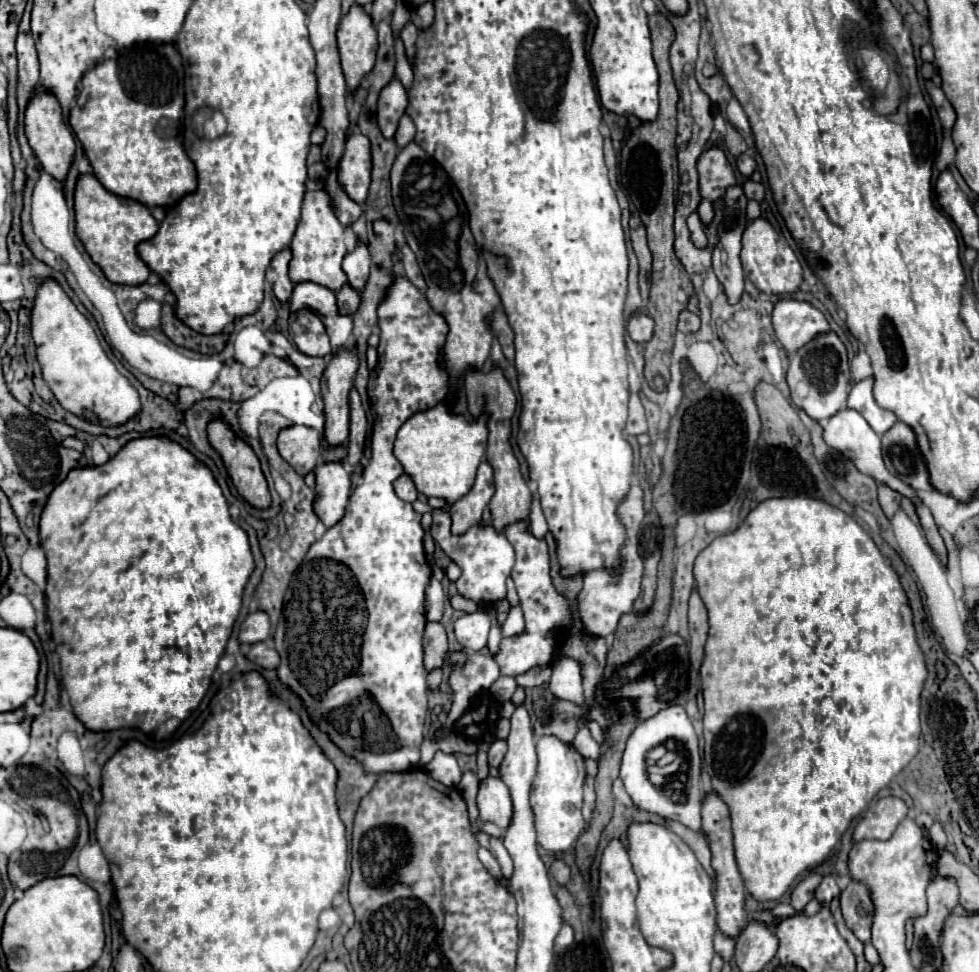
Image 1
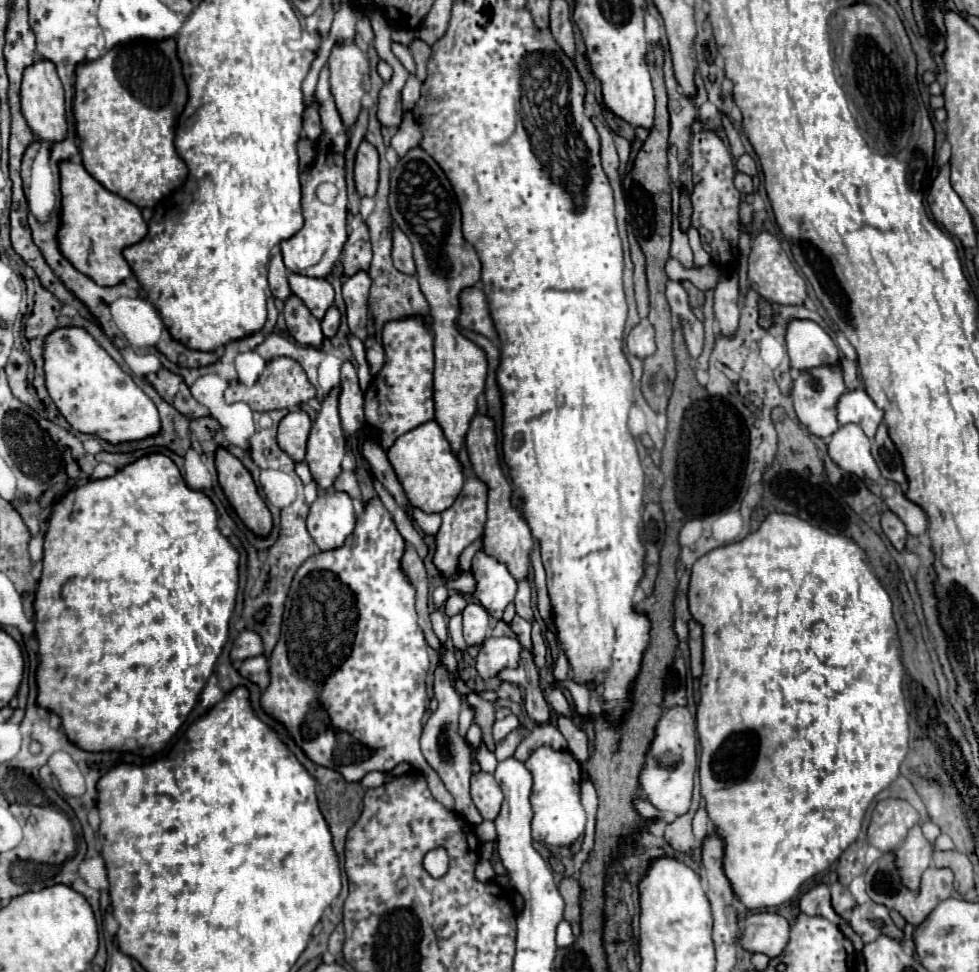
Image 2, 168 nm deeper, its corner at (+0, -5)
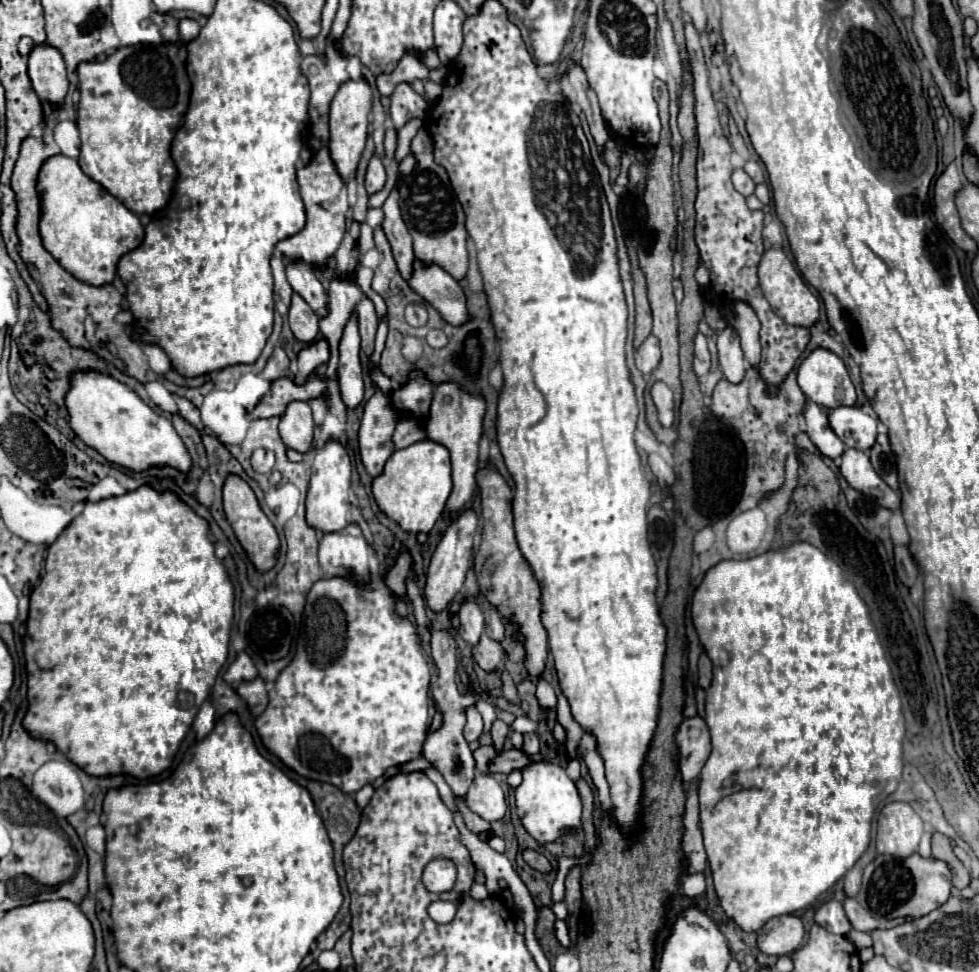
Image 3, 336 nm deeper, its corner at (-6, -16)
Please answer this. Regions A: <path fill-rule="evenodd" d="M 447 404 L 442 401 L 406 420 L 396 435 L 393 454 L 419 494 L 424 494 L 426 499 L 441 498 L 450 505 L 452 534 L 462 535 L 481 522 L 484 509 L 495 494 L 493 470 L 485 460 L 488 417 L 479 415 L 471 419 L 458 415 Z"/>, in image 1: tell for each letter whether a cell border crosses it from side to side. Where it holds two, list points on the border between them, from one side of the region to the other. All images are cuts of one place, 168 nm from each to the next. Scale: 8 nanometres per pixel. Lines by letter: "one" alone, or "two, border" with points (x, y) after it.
A: two, border (484, 458), (477, 466), (473, 484), (469, 490), (450, 505)

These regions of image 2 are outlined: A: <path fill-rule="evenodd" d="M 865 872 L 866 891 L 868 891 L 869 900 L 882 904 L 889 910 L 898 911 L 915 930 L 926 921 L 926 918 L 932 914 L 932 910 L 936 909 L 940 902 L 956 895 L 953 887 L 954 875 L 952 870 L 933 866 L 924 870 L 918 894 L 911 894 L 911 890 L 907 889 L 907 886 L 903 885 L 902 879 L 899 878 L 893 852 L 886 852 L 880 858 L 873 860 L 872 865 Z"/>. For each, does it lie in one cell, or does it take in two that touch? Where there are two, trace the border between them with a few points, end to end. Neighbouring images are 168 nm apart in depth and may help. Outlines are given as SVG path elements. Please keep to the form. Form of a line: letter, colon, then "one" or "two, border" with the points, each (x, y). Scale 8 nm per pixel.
A: one

